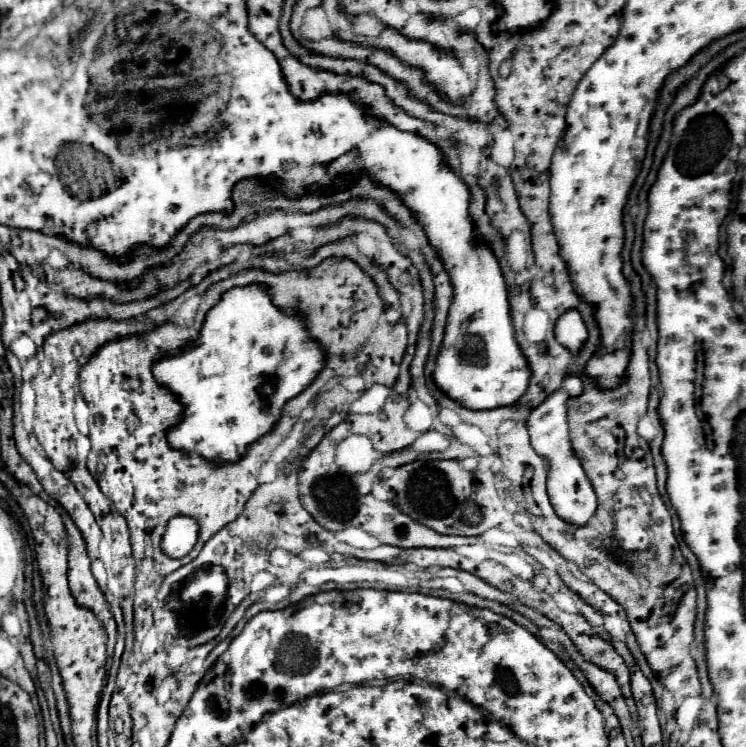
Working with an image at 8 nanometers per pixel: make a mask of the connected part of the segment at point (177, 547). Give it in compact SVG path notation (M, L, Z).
M172 517L166 525L160 547L168 557L182 559L194 549L196 537L198 537L198 525L196 525L194 519L190 519L190 517Z

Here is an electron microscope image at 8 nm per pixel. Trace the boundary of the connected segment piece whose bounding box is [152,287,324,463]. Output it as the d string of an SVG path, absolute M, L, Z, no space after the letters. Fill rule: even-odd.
M238 287L222 295L220 303L208 311L200 339L176 357L162 357L152 371L158 383L178 395L184 405L184 419L168 431L174 449L198 453L214 463L238 459L250 443L266 435L280 419L282 405L304 391L324 365L322 347L308 337L300 317L288 317L270 303L262 289Z

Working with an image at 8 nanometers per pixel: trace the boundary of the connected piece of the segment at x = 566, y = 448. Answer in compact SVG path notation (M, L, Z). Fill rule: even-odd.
M566 377L556 393L552 393L542 405L532 409L526 425L534 451L542 455L547 463L547 493L556 515L583 529L581 527L584 527L590 521L590 517L596 513L596 495L590 479L582 469L580 459L572 449L570 435L568 435L568 421L566 421L566 401L568 397L578 395L580 391L582 391L582 381L578 377Z

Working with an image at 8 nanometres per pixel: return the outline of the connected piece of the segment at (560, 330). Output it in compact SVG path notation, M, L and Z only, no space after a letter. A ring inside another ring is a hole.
M562 315L556 323L556 339L574 353L586 341L586 335L588 333L584 323L580 323L580 315Z

